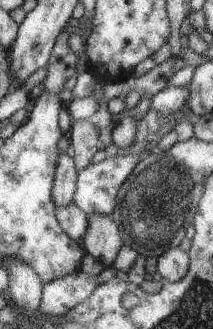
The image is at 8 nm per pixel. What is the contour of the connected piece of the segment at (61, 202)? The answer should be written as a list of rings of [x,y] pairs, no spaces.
[[[68,154],[58,156],[52,195],[57,206],[65,206],[73,202],[73,195],[77,186],[78,171],[73,157]]]

